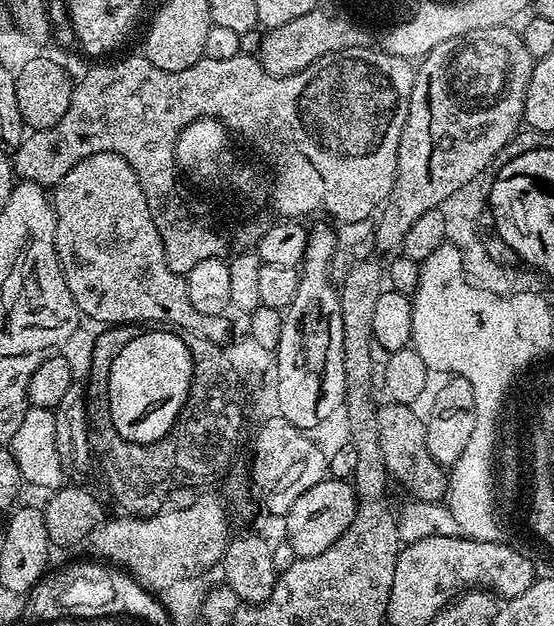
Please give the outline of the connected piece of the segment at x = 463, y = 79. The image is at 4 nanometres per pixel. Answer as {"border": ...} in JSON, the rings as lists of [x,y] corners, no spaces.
{"border":[[[492,26],[488,30],[472,30],[468,34],[460,34],[460,38],[440,42],[436,50],[421,57],[414,74],[404,130],[400,134],[396,178],[380,209],[378,224],[376,220],[372,228],[372,243],[380,251],[397,253],[408,230],[412,230],[412,222],[428,214],[428,210],[441,208],[448,194],[456,194],[460,186],[475,183],[478,175],[489,164],[495,163],[495,156],[523,127],[526,91],[536,58],[528,54],[521,35],[512,29],[510,26]]]}

